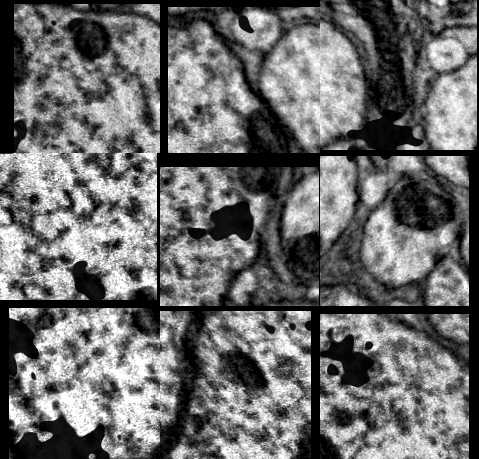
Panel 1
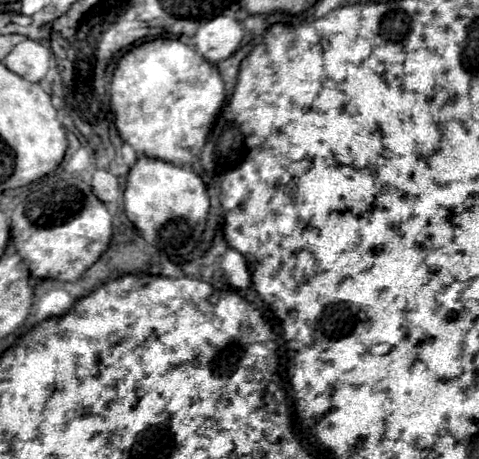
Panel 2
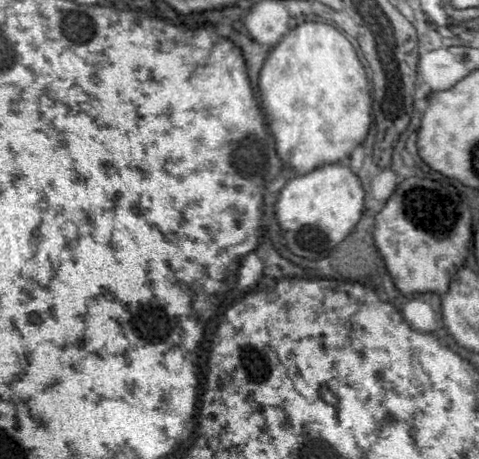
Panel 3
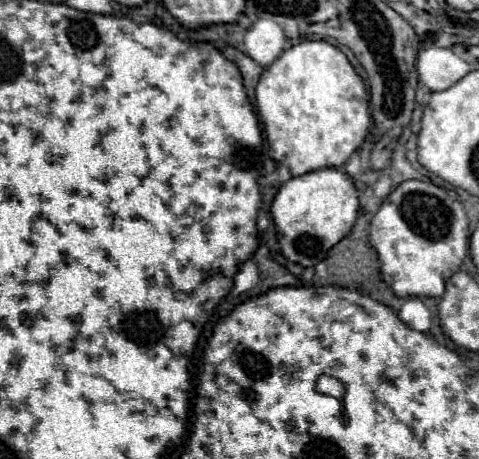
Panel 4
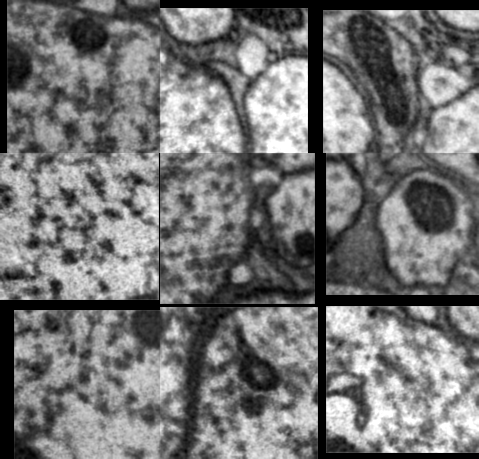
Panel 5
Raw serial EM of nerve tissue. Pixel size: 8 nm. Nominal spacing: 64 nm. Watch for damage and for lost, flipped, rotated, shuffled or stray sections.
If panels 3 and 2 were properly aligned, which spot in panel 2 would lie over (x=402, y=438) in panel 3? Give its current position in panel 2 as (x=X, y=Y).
(x=74, y=433)

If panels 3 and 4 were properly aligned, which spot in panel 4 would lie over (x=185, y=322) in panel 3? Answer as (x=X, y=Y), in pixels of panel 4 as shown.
(x=179, y=325)

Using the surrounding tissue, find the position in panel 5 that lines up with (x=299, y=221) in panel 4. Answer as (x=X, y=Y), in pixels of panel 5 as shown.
(x=296, y=214)

